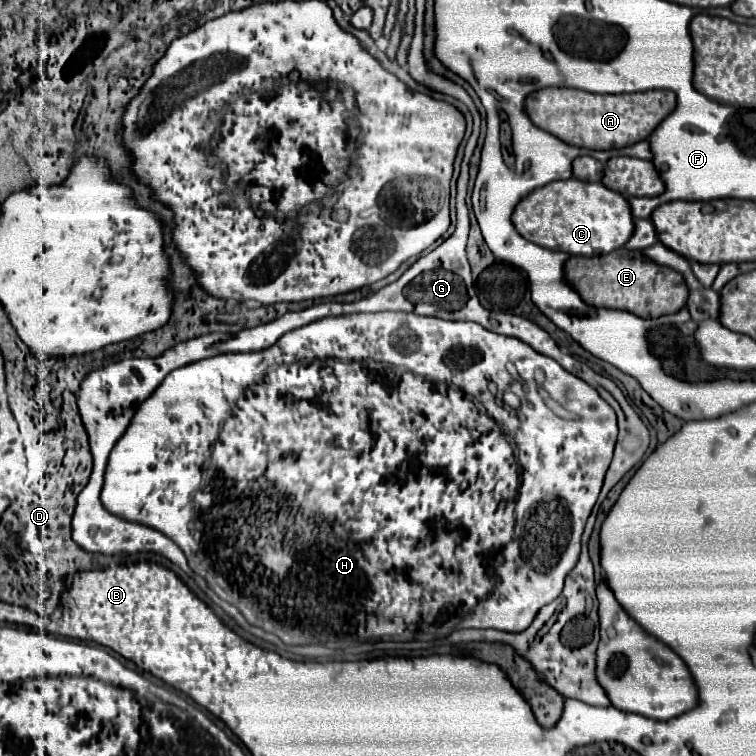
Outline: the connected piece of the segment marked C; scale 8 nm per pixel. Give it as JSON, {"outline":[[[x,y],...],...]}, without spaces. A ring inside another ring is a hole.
{"outline":[[[578,179],[554,181],[534,189],[516,205],[512,223],[516,231],[530,243],[552,251],[586,257],[612,253],[624,247],[634,231],[630,205],[620,193],[604,187],[602,183],[588,183]]]}

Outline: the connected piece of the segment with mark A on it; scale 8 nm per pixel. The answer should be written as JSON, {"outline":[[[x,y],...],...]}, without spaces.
{"outline":[[[546,87],[530,93],[524,101],[524,111],[536,127],[574,147],[590,145],[586,149],[620,149],[648,139],[658,123],[674,111],[674,107],[676,95],[672,91],[594,95],[580,89]]]}

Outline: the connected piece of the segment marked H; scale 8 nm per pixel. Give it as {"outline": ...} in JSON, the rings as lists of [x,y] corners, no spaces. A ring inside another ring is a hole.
{"outline":[[[398,311],[352,313],[352,315],[342,315],[342,317],[322,317],[306,327],[300,327],[280,337],[278,339],[278,365],[270,361],[270,353],[266,351],[222,353],[216,357],[208,357],[208,359],[184,365],[176,369],[174,373],[170,373],[162,381],[162,385],[138,407],[130,427],[120,437],[120,441],[114,445],[110,459],[108,459],[106,475],[104,475],[104,487],[100,493],[100,501],[116,517],[152,527],[164,533],[166,537],[170,537],[184,551],[190,569],[196,575],[204,577],[208,587],[220,599],[234,605],[246,617],[250,625],[256,625],[268,633],[278,635],[286,645],[308,645],[316,641],[322,645],[338,645],[330,649],[346,649],[358,643],[378,641],[384,637],[400,637],[404,641],[412,641],[412,639],[434,641],[440,637],[448,637],[458,627],[460,621],[462,621],[462,629],[500,629],[508,633],[520,633],[522,629],[530,627],[530,621],[534,621],[542,605],[548,605],[562,593],[564,579],[578,561],[580,535],[584,531],[586,519],[602,489],[604,475],[612,461],[616,437],[618,437],[616,413],[598,395],[598,391],[590,387],[586,381],[578,379],[576,375],[564,371],[554,359],[536,353],[530,345],[522,343],[520,339],[492,333],[478,323],[462,323],[462,321],[456,323],[456,321],[436,319],[436,317],[422,317],[414,313],[398,313]],[[464,381],[480,381],[476,382],[478,391],[475,395],[473,394],[473,397],[470,397],[472,394],[466,393],[464,389],[458,389],[458,383],[464,383]],[[490,382],[497,387],[495,397],[499,405],[504,405],[503,392],[512,391],[512,383],[513,392],[521,401],[517,412],[518,429],[514,431],[516,445],[520,449],[518,459],[514,457],[514,449],[506,433],[502,431],[502,427],[488,415],[484,405],[476,405],[476,399],[480,395],[487,397],[484,394],[489,393]],[[539,388],[548,388],[551,398],[549,401],[543,401]],[[510,501],[518,501],[516,509],[510,509]],[[270,529],[278,533],[276,599],[274,599],[274,575],[270,573],[270,569],[266,569],[266,565],[262,565],[262,557],[266,557],[266,553],[258,553],[258,541],[266,545],[266,541],[270,541]],[[502,545],[506,545],[504,559],[502,559]],[[484,597],[486,601],[478,605],[478,601]]]}

